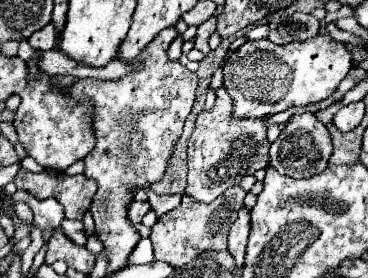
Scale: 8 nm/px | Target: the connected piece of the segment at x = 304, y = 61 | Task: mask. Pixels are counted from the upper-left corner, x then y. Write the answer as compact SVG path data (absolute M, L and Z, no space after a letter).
M318 35L302 43L292 41L288 45L276 45L268 41L268 53L272 53L272 57L280 61L280 65L288 65L288 73L292 73L292 81L288 81L288 93L284 93L280 101L272 101L272 105L256 105L260 113L268 113L268 115L286 111L290 107L306 107L306 105L328 99L352 67L352 57L348 49L342 43L336 43L328 35Z

